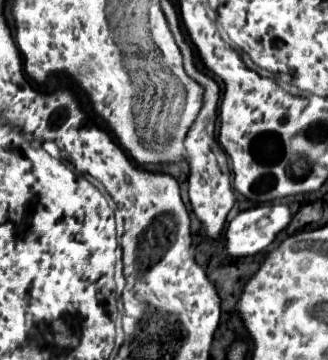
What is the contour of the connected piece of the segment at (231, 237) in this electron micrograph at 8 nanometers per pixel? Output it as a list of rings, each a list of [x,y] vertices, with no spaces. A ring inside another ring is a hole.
[[[264,204],[240,212],[224,230],[228,256],[242,258],[262,252],[284,230],[292,214],[282,204]]]

